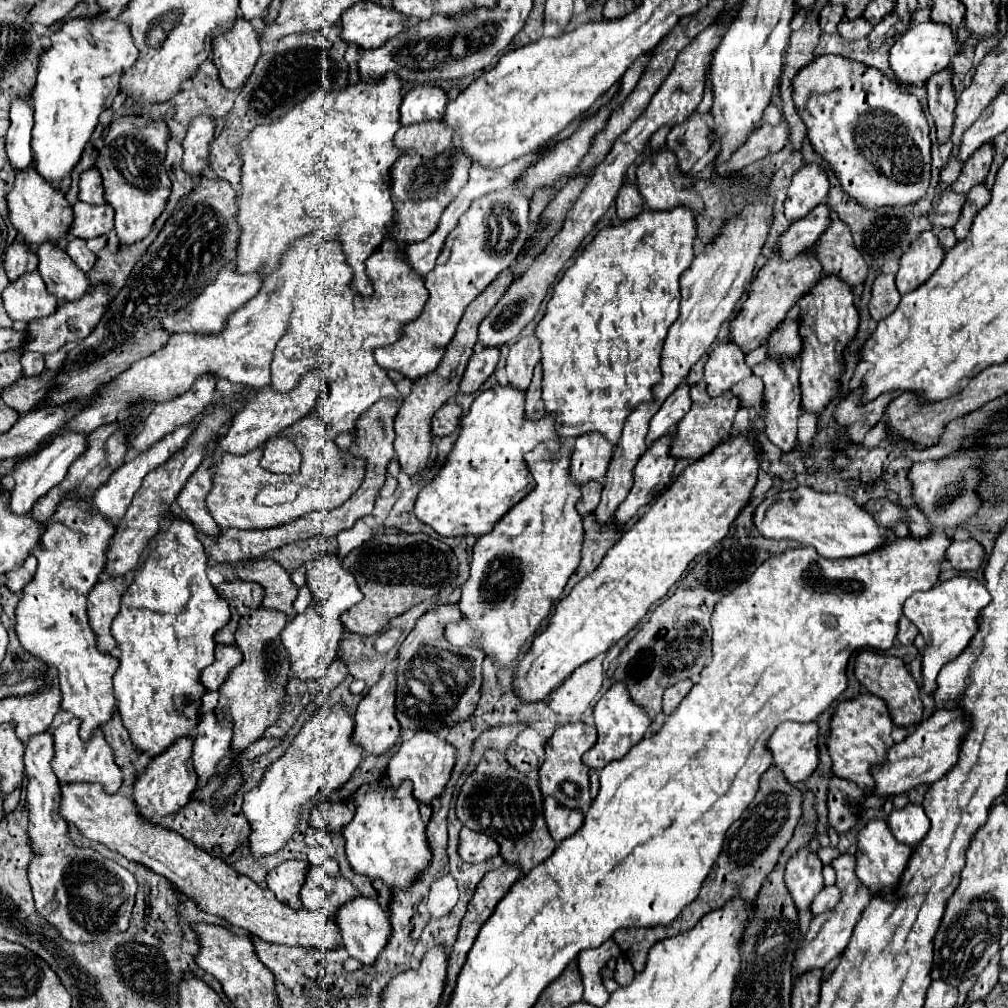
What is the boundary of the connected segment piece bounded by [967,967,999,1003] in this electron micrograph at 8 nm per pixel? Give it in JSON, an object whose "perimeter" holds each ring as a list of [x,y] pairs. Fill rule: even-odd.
{"perimeter":[[[987,967],[987,969],[977,977],[977,983],[973,985],[973,989],[971,989],[969,995],[967,995],[967,1003],[985,999],[985,997],[991,993],[991,989],[997,985],[997,971],[999,971],[999,967]]]}

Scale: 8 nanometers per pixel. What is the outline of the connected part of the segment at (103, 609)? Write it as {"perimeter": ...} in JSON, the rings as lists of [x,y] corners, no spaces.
{"perimeter":[[[111,577],[99,581],[87,597],[87,615],[91,619],[91,627],[95,627],[101,651],[109,653],[117,645],[117,641],[111,635],[111,623],[119,613],[121,595],[127,589],[127,585],[129,581],[125,577]]]}

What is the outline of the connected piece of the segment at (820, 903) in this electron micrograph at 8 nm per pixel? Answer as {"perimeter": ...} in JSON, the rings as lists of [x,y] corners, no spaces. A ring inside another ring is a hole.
{"perimeter":[[[825,887],[817,897],[815,897],[815,903],[811,905],[813,907],[813,915],[819,915],[819,913],[825,913],[829,909],[833,909],[841,899],[841,891],[837,887]]]}

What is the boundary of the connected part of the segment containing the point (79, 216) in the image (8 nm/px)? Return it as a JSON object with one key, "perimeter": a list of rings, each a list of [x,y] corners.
{"perimeter":[[[77,201],[73,207],[73,213],[75,213],[75,221],[71,227],[73,237],[93,239],[113,229],[113,207],[107,203],[91,205],[91,203]]]}

